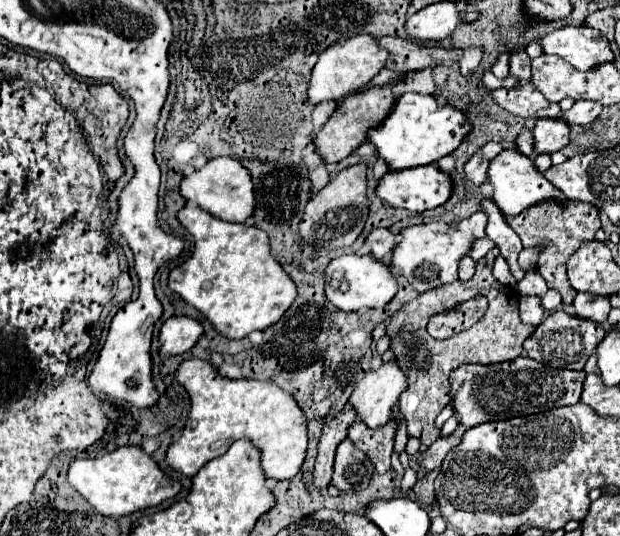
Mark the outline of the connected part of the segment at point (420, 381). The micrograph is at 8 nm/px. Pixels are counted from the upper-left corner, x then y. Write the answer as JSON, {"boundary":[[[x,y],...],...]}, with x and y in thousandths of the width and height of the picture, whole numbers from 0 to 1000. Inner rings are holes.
{"boundary":[[[803,461],[790,465],[784,479],[768,491],[768,509],[755,528],[732,524],[729,532],[703,535],[681,547],[671,562],[658,565],[652,576],[632,588],[632,599],[623,606],[623,621],[632,629],[629,647],[635,651],[648,692],[658,700],[658,729],[648,733],[642,759],[655,782],[658,815],[674,819],[684,834],[694,834],[710,815],[710,800],[700,793],[700,782],[723,752],[729,752],[726,692],[755,677],[790,681],[806,674],[826,674],[842,662],[845,632],[855,629],[855,621],[861,621],[861,610],[845,606],[839,599],[835,543],[810,532],[794,513],[794,494],[803,476]],[[771,550],[781,550],[787,558],[787,580],[765,610],[745,618],[742,625],[729,625],[719,636],[706,636],[690,625],[687,606],[700,584],[732,576],[739,573],[739,565],[748,565],[752,558],[765,558]]]}

